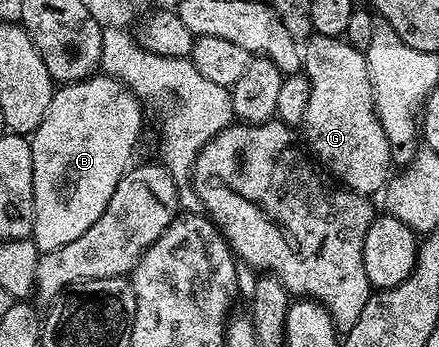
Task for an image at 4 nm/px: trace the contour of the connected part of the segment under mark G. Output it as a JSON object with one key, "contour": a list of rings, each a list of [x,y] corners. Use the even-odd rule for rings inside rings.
{"contour":[[[312,33],[310,39],[301,48],[301,68],[310,80],[309,105],[301,127],[305,132],[305,141],[312,157],[318,160],[337,178],[346,189],[364,196],[375,196],[385,188],[393,167],[393,151],[388,137],[381,128],[376,116],[375,97],[372,81],[369,80],[367,57],[364,51],[353,48],[346,39],[321,36]]]}

